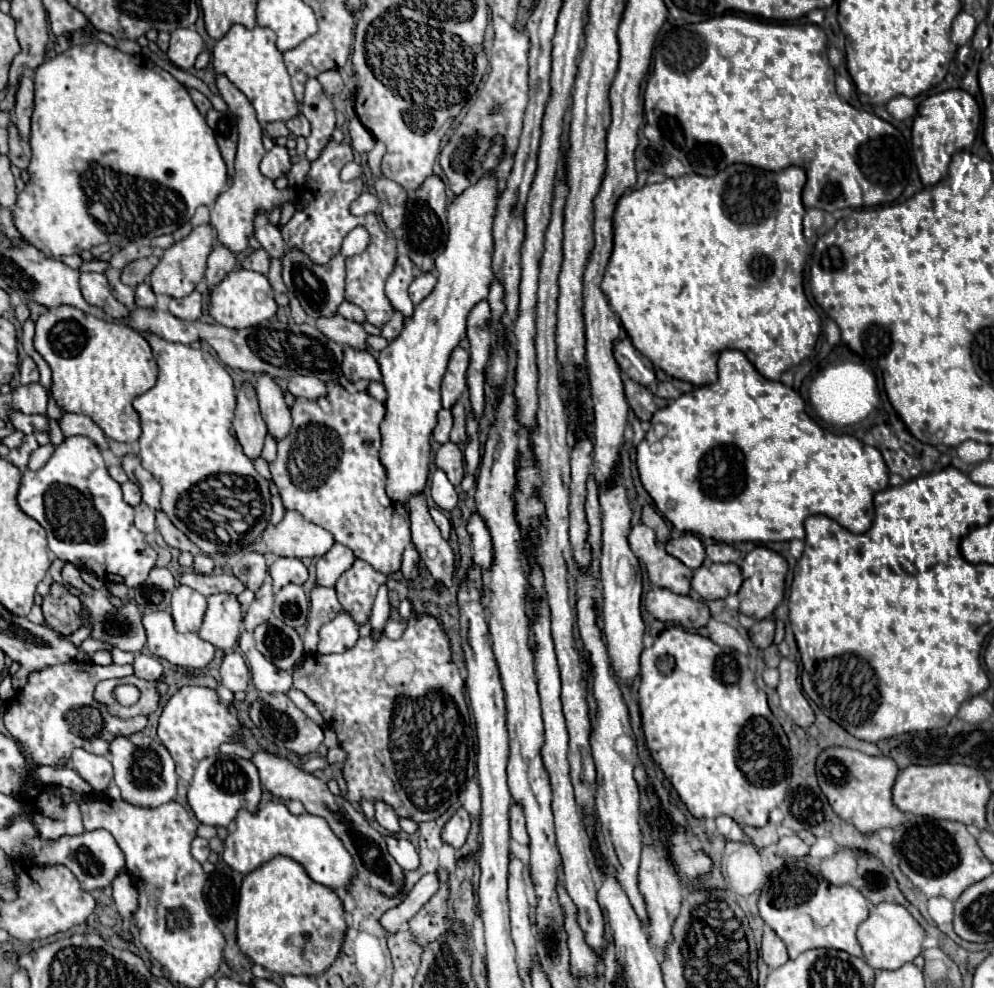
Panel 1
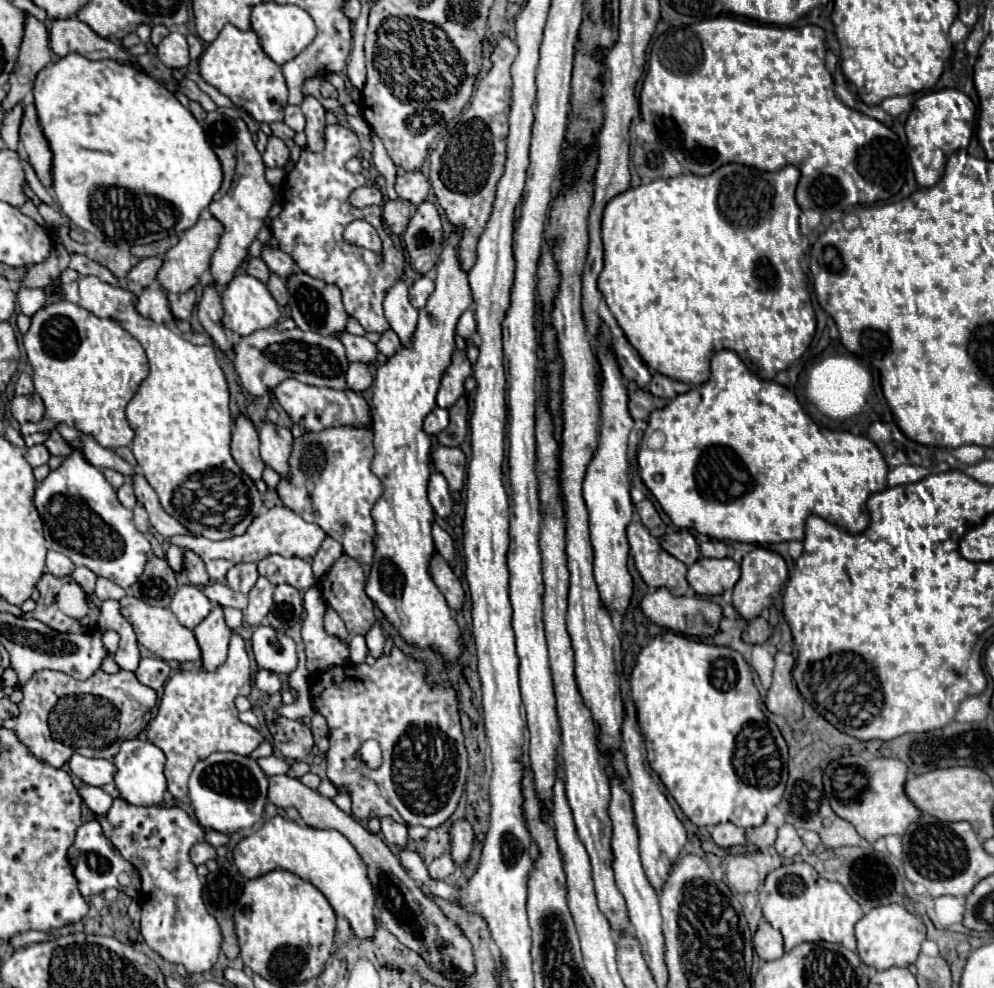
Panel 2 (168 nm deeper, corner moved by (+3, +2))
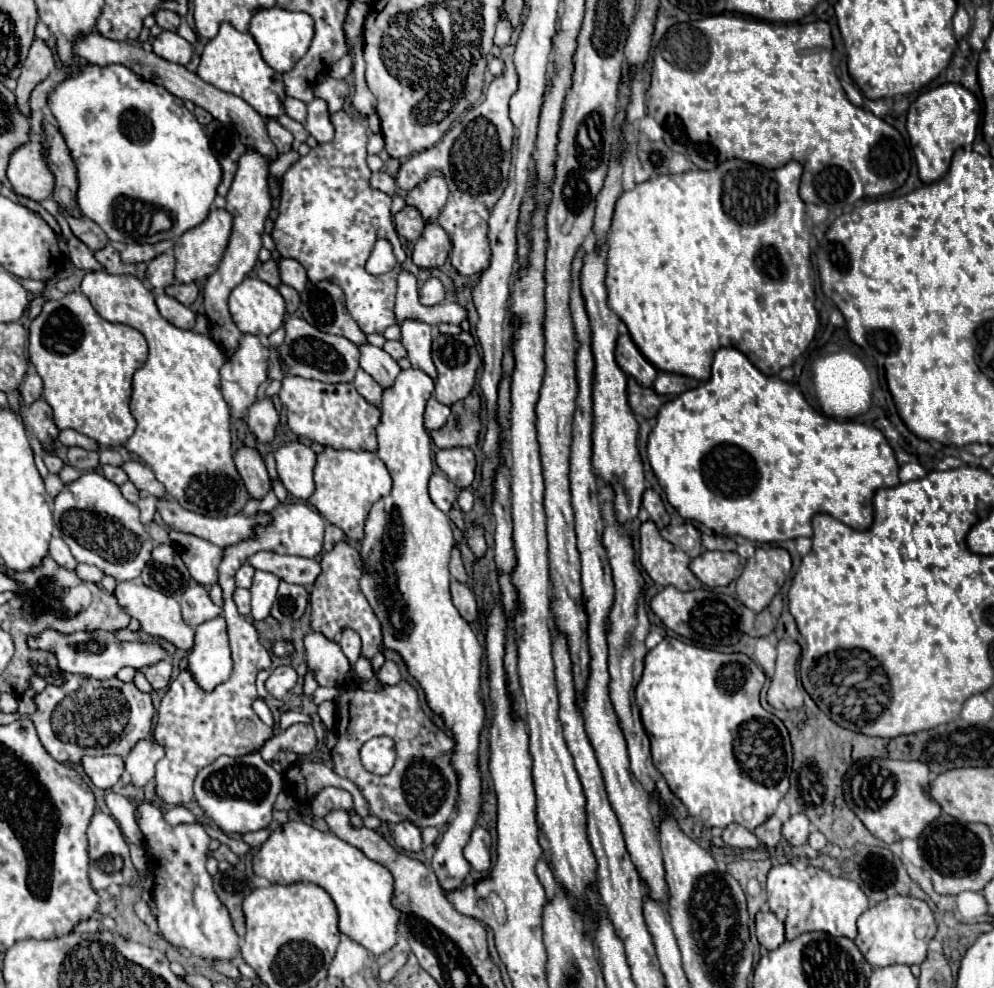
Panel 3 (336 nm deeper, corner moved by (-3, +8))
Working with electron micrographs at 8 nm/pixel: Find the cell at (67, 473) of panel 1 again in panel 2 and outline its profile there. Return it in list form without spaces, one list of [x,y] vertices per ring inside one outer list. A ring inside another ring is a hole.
[[[80,450],[64,458],[62,466],[36,486],[34,504],[42,516],[50,550],[62,552],[74,566],[86,566],[96,576],[108,578],[122,588],[132,586],[140,578],[150,542],[136,530],[132,512],[118,502],[116,490],[106,482],[104,474],[90,466]]]

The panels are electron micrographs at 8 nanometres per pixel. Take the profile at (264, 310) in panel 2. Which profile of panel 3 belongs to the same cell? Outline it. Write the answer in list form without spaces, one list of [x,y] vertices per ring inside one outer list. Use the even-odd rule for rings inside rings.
[[[248,276],[230,292],[230,314],[244,334],[270,336],[284,324],[284,298],[260,278]]]

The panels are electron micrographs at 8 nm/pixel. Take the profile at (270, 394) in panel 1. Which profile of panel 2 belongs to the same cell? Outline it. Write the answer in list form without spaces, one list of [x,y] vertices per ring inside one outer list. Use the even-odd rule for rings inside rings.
[[[266,422],[260,428],[260,456],[268,468],[278,472],[282,478],[290,478],[288,458],[292,452],[292,434],[284,426]]]

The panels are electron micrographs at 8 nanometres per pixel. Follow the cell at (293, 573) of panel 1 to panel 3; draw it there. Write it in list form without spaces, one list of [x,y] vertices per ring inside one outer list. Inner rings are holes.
[[[258,552],[248,560],[254,568],[270,572],[284,582],[312,586],[320,574],[320,564],[314,558],[282,556],[276,552]]]

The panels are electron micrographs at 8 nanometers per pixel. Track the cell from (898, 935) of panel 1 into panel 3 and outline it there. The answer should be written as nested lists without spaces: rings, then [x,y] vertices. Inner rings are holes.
[[[892,896],[882,902],[868,900],[869,908],[858,918],[858,936],[854,940],[868,964],[872,968],[892,964],[922,964],[926,958],[928,942],[936,934],[936,920],[928,904],[912,896]]]

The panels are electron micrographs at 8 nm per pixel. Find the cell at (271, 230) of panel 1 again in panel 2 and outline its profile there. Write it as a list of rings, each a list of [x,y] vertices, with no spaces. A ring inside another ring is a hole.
[[[264,246],[262,260],[270,268],[270,272],[278,274],[282,280],[286,280],[286,278],[290,278],[294,274],[294,260],[288,254],[284,254],[282,250],[278,250],[278,248]]]

